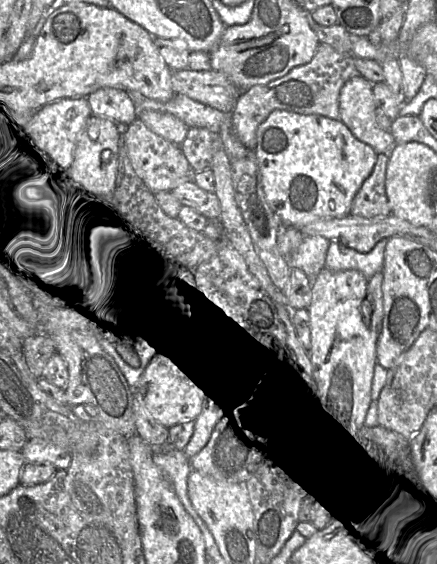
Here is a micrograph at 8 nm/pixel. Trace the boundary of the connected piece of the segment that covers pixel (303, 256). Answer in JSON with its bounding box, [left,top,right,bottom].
[287,236,330,285]

